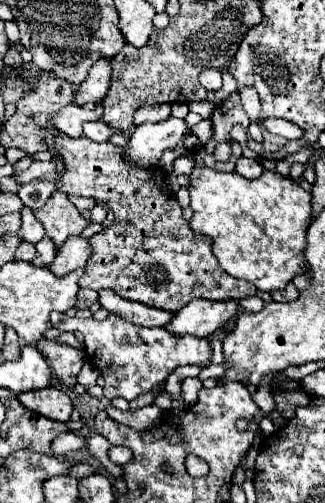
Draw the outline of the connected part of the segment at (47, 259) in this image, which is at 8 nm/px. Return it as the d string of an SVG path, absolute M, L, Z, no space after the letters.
M43 237L35 247L37 247L37 253L35 253L35 257L33 257L33 263L35 265L51 265L53 263L53 259L55 259L55 253L57 253L57 249L55 249L55 243L51 243L53 239L49 239L49 237Z

